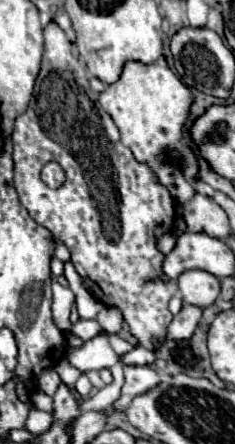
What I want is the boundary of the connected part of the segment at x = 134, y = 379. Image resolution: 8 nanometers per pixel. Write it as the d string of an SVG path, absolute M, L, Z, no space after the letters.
M124 366L124 376L126 382L122 386L122 394L108 412L124 412L138 394L146 394L160 382L158 372L150 366Z

